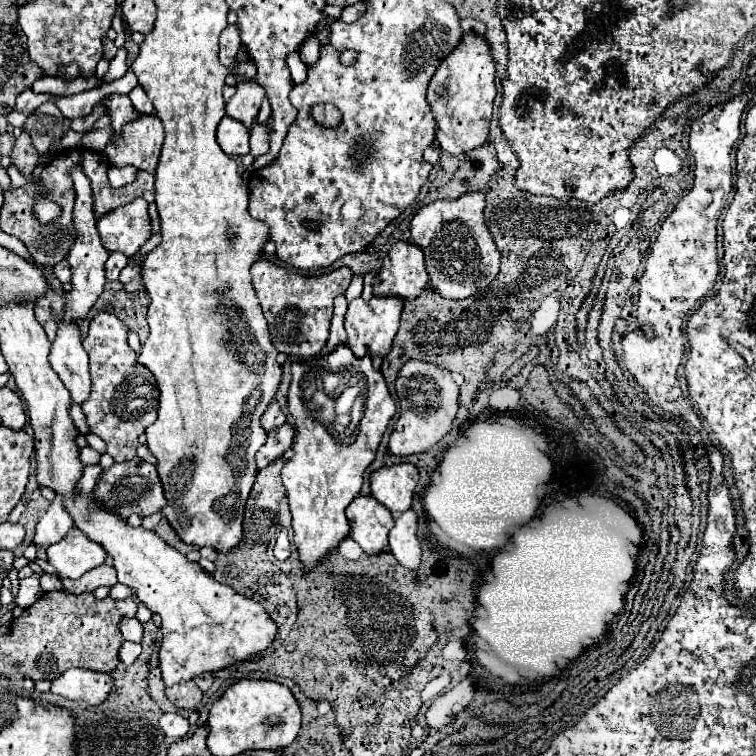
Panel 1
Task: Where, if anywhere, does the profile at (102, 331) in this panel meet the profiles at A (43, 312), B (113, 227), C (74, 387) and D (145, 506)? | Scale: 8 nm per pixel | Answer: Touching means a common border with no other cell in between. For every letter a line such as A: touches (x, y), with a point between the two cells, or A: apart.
A: apart
B: apart
C: touches (88, 371)
D: touches (126, 460)

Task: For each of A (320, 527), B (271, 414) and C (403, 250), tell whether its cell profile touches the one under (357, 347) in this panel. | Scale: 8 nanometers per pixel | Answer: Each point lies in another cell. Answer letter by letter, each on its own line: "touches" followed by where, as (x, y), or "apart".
A: touches (364, 356)
B: apart
C: touches (389, 296)

